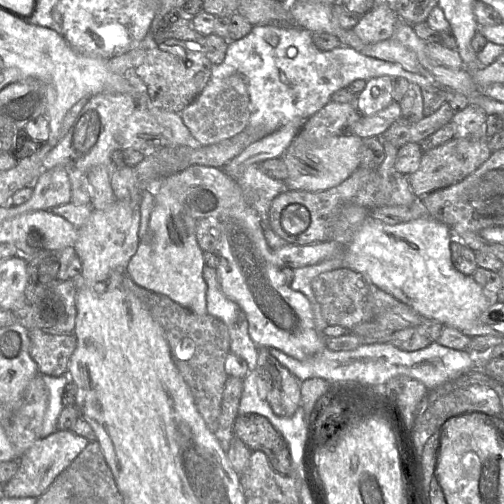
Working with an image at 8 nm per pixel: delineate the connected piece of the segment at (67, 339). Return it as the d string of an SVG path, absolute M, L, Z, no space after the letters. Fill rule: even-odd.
M32 328L28 331L29 352L42 375L58 377L67 373L77 345L74 334L55 335Z

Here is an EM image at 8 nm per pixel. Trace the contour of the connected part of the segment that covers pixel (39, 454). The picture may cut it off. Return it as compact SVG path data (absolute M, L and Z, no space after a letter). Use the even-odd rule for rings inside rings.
M57 430L45 438L38 439L18 458L18 471L10 481L3 485L3 497L40 497L83 451L88 442L89 440L70 430Z

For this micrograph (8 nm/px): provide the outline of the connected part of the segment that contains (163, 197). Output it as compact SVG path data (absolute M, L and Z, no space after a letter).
M170 176L159 177L147 185L153 195L154 207L145 235L139 239L136 253L125 274L138 286L169 297L198 315L207 314L207 286L203 278L204 252L196 238L197 220L192 218L170 185Z

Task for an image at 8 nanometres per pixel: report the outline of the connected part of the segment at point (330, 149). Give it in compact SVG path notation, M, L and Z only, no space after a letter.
M342 133L328 136L321 144L314 144L296 136L281 157L286 169L285 184L291 191L319 192L335 187L345 181L360 167L360 148L363 138Z

